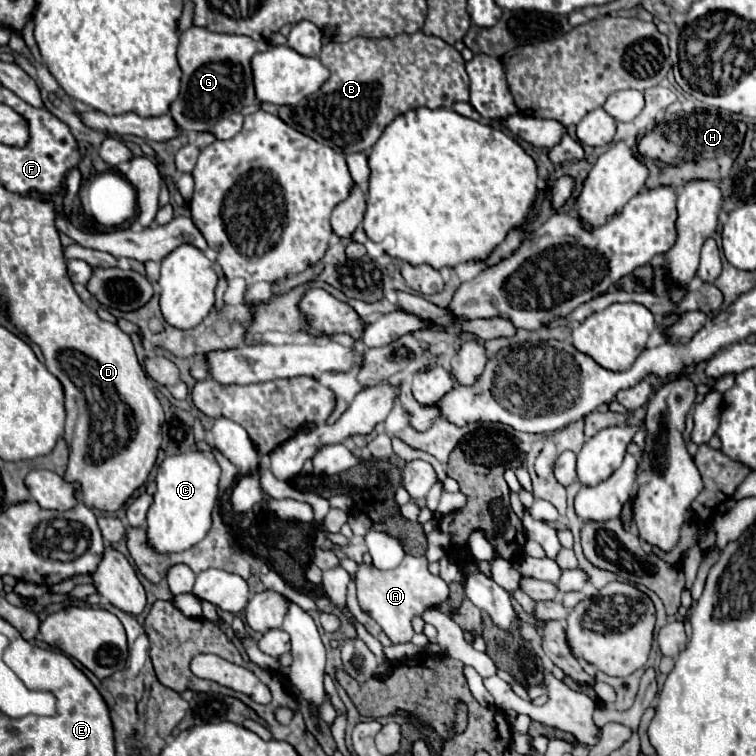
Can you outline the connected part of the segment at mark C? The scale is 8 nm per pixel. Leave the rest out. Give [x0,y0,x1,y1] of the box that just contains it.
[147,452,221,554]

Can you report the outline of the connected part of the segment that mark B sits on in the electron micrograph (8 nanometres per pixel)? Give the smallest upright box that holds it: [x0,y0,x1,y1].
[277,32,469,154]

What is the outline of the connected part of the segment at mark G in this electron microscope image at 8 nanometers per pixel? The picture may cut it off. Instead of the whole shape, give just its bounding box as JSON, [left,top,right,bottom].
[171,28,267,132]

